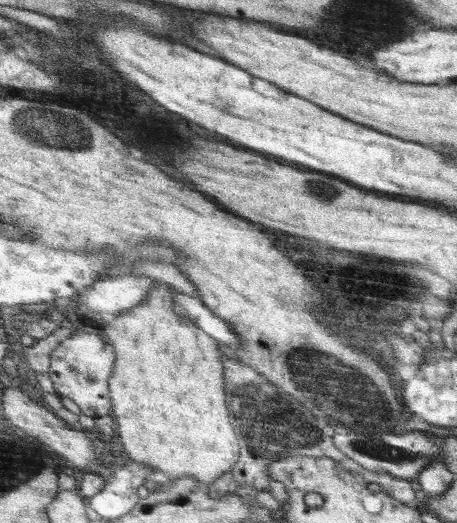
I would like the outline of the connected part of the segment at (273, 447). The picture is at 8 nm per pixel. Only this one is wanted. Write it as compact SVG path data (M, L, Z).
M221 357L224 363L224 391L230 409L236 413L234 426L242 444L241 456L230 470L235 482L240 486L248 486L260 493L269 492L268 466L276 460L290 456L306 456L311 458L329 457L339 461L347 471L361 475L367 482L380 484L382 491L409 507L417 506L417 496L408 480L393 476L387 472L371 472L360 463L343 454L333 442L331 436L322 434L317 419L305 410L307 418L301 416L303 404L296 398L287 396L285 389L270 383L260 372L248 367L239 359Z

